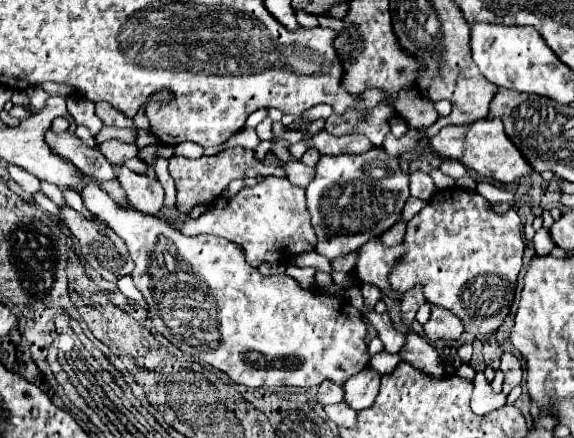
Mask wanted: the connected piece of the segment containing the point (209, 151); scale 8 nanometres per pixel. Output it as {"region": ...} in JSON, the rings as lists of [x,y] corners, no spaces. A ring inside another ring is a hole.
{"region":[[[244,128],[232,135],[225,143],[215,147],[208,147],[205,149],[205,156],[213,156],[227,148],[233,148],[237,145],[244,148],[254,150],[261,143],[257,137],[256,131],[253,128]]]}

